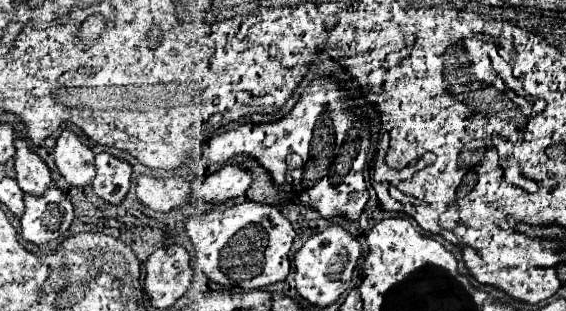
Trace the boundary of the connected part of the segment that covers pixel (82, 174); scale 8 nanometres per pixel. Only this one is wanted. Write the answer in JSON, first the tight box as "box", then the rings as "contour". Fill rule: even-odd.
{"box":[54,128,96,186],"contour":[[[64,128],[56,140],[54,162],[70,186],[88,186],[96,174],[94,152],[70,128]]]}

